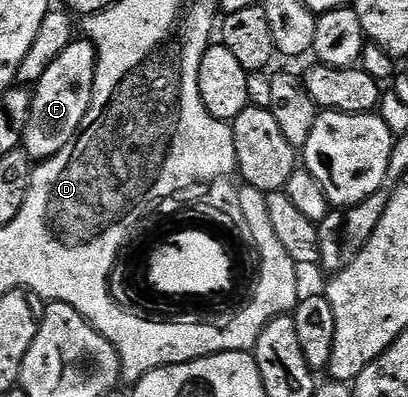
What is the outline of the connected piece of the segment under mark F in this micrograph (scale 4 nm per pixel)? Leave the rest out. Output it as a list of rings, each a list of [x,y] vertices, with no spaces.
[[[74,40],[65,48],[32,90],[30,124],[26,124],[22,146],[33,160],[52,158],[62,152],[62,148],[74,141],[85,125],[84,117],[92,103],[97,56],[96,46],[91,41],[80,41]]]

